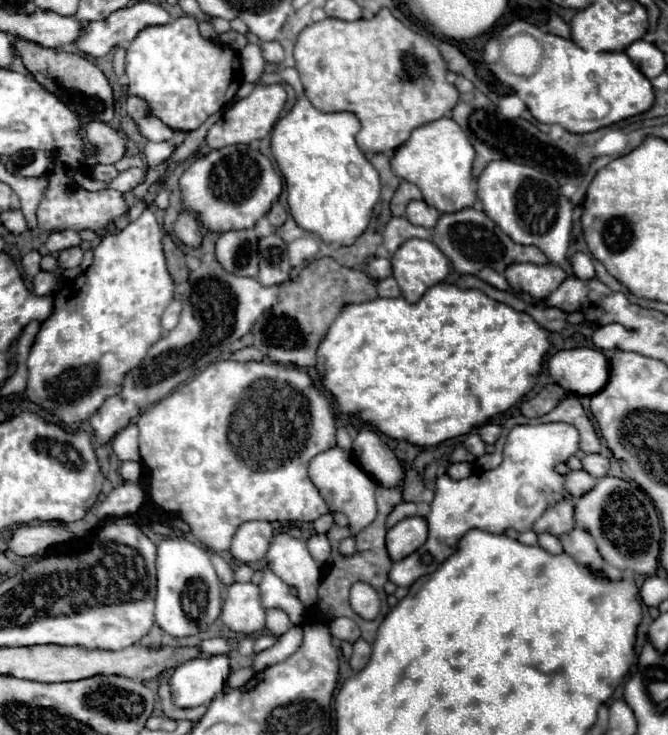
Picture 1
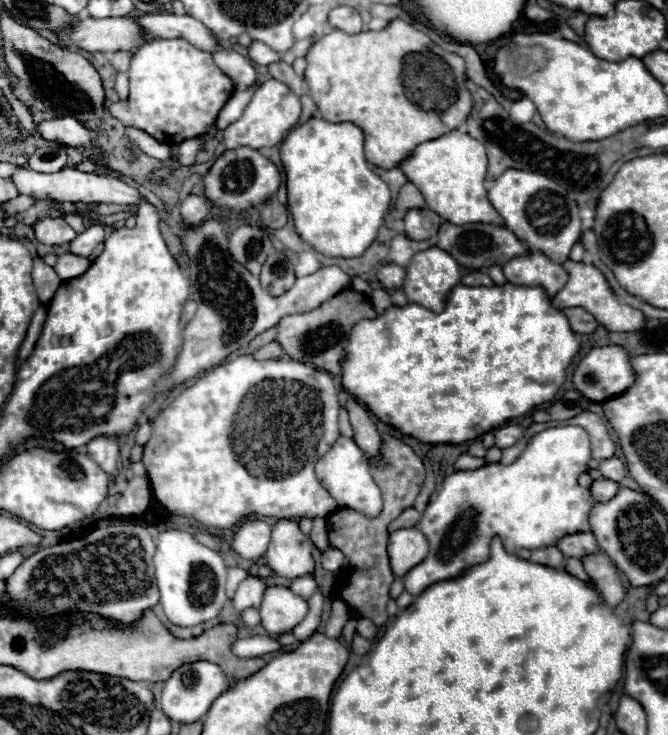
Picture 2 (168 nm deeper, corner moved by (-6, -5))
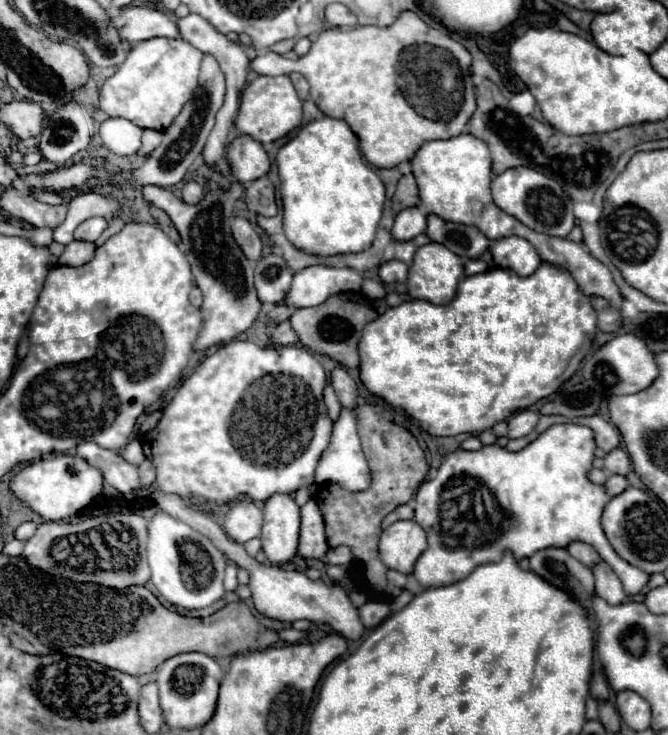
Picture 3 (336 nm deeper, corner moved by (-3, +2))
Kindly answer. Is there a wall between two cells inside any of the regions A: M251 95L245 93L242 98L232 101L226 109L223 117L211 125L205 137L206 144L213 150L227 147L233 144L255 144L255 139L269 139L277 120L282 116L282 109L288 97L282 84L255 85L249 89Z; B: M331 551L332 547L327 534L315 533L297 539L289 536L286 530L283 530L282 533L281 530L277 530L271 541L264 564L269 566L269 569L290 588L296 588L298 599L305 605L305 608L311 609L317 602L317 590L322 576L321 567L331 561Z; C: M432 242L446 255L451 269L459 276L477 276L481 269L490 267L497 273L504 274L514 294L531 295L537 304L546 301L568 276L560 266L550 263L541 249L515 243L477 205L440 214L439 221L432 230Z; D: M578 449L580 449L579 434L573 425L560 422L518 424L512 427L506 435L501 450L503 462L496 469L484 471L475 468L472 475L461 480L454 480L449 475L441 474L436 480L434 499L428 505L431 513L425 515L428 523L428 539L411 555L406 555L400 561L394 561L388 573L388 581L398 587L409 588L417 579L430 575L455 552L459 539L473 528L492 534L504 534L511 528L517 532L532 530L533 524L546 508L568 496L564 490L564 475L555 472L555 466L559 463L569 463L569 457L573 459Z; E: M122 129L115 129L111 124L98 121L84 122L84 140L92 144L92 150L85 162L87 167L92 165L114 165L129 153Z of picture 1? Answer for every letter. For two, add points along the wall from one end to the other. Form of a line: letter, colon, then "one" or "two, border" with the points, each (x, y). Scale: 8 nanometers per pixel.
A: one
B: two, border (305, 537), (308, 553), (321, 566)
C: two, border (549, 263), (514, 262), (504, 273)
D: one
E: one

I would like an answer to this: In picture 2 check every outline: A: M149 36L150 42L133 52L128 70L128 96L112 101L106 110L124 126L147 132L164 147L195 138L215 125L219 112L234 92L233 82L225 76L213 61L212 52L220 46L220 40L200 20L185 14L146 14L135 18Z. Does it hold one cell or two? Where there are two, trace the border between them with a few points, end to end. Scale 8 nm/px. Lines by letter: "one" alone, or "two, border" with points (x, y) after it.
A: two, border (150, 39), (155, 37), (182, 37), (196, 47), (211, 53)

